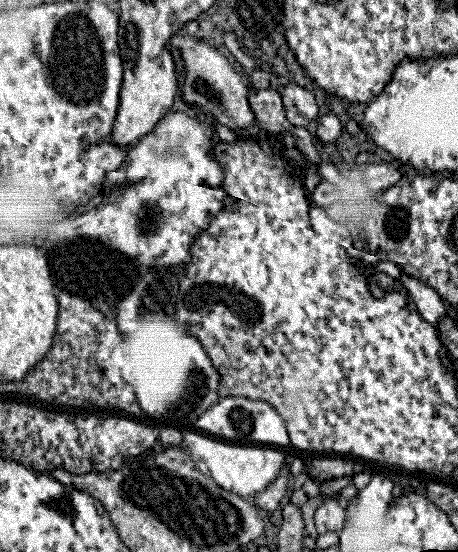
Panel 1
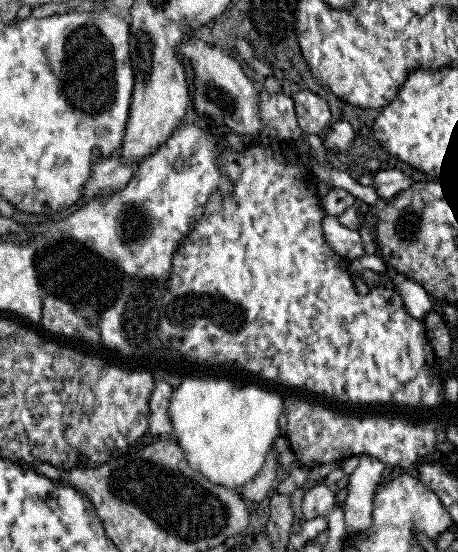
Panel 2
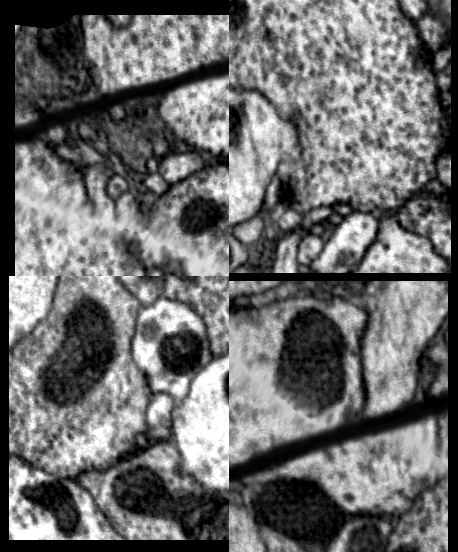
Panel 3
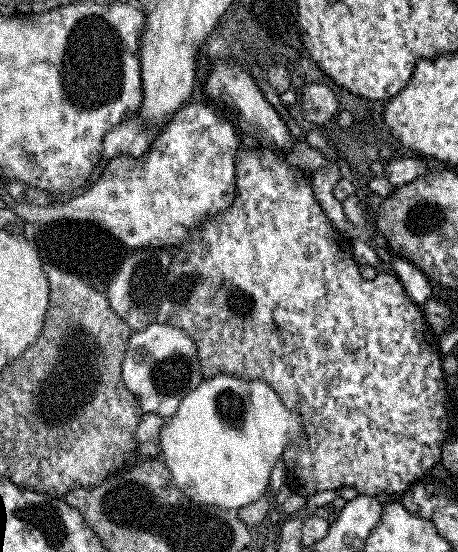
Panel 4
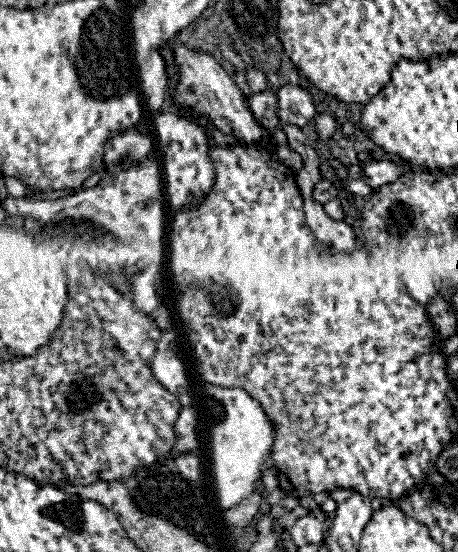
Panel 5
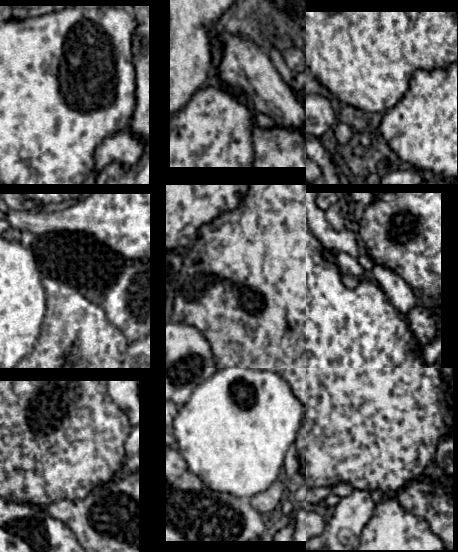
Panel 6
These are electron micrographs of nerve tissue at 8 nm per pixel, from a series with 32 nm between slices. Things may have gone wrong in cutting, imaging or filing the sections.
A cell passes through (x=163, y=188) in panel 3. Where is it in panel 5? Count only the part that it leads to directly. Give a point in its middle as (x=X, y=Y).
(x=360, y=188)

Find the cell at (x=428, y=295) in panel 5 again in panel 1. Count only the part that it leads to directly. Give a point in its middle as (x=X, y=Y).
(x=431, y=308)

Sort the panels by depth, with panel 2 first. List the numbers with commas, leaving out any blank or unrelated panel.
2, 1, 5, 6, 4, 3

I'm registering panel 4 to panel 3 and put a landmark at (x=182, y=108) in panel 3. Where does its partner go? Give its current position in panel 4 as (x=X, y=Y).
(x=409, y=114)

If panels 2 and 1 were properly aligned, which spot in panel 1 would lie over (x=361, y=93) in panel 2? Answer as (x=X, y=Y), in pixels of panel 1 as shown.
(x=348, y=87)

